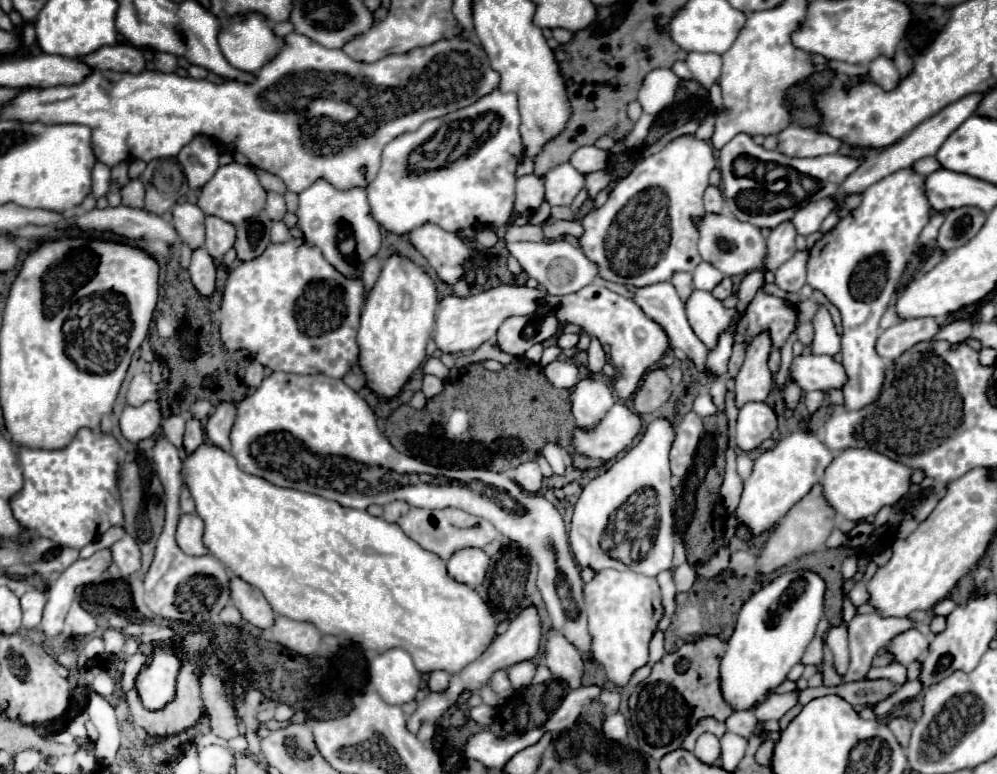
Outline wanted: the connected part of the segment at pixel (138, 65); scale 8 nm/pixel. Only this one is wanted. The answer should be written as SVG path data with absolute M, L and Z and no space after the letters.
M131 44L103 46L79 60L93 70L117 70L117 72L137 74L145 68L143 54L139 54L139 48L135 48Z

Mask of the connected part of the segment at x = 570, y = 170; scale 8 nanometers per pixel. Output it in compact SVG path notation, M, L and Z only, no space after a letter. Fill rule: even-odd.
M561 162L551 168L545 176L545 200L551 206L569 206L579 190L585 186L583 174L579 174L571 162Z

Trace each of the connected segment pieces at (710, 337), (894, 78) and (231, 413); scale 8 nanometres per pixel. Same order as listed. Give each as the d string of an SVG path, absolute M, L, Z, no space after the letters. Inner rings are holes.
M693 290L685 302L685 310L693 332L707 348L715 346L717 336L731 324L735 316L735 310L723 308L721 300L713 298L713 294L705 290Z
M877 56L875 60L869 62L867 68L869 68L869 78L875 84L879 84L883 90L893 90L901 80L893 60L887 56Z
M221 402L215 406L215 412L211 414L205 430L211 444L221 446L223 450L229 450L229 430L235 420L235 402Z

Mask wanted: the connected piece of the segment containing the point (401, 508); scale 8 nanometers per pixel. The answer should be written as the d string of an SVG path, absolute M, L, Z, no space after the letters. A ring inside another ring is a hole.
M389 502L385 508L383 508L383 518L387 520L387 522L397 522L399 520L399 516L403 516L405 512L409 512L409 504L405 504L405 502Z

